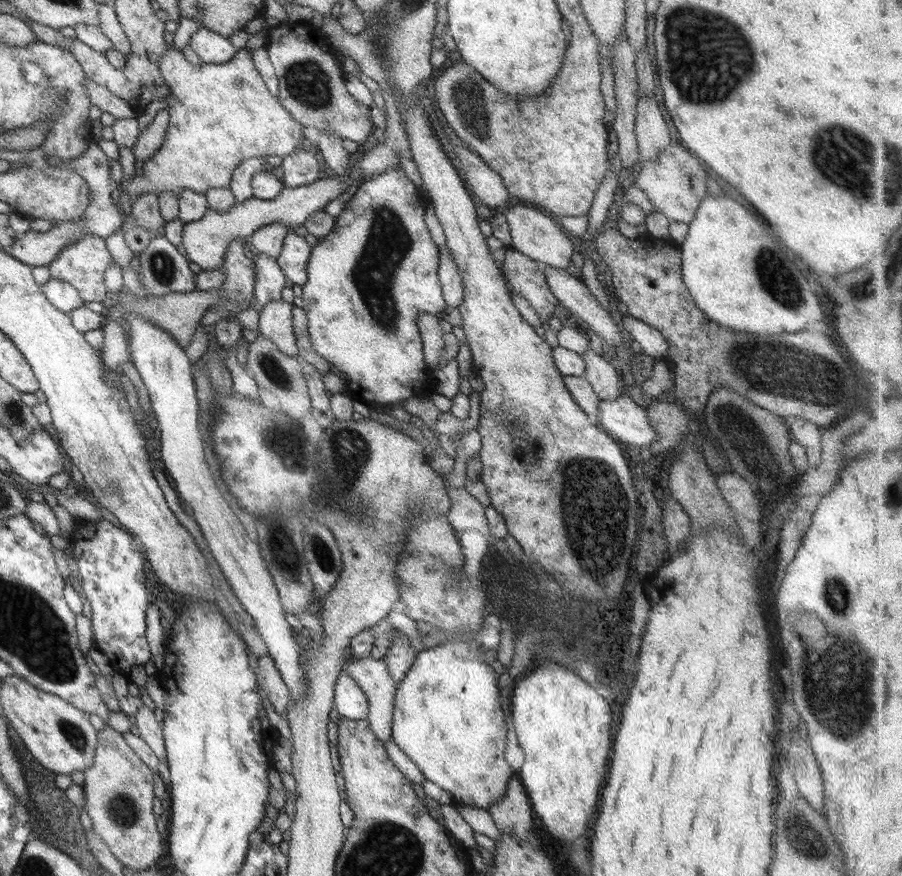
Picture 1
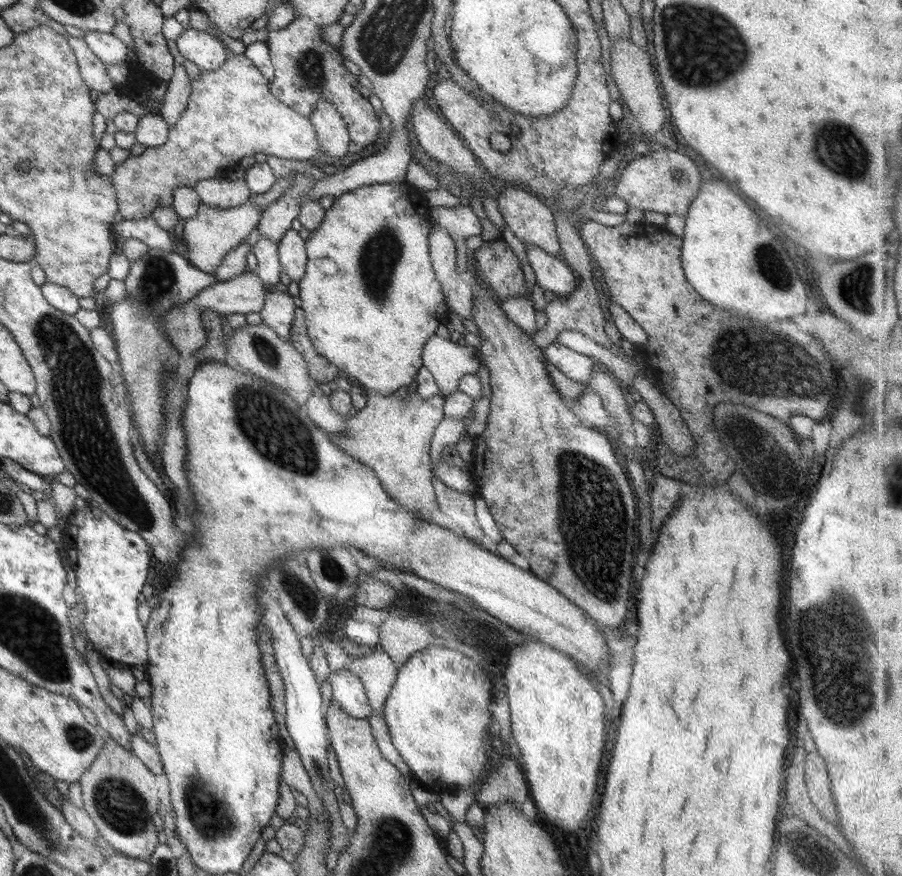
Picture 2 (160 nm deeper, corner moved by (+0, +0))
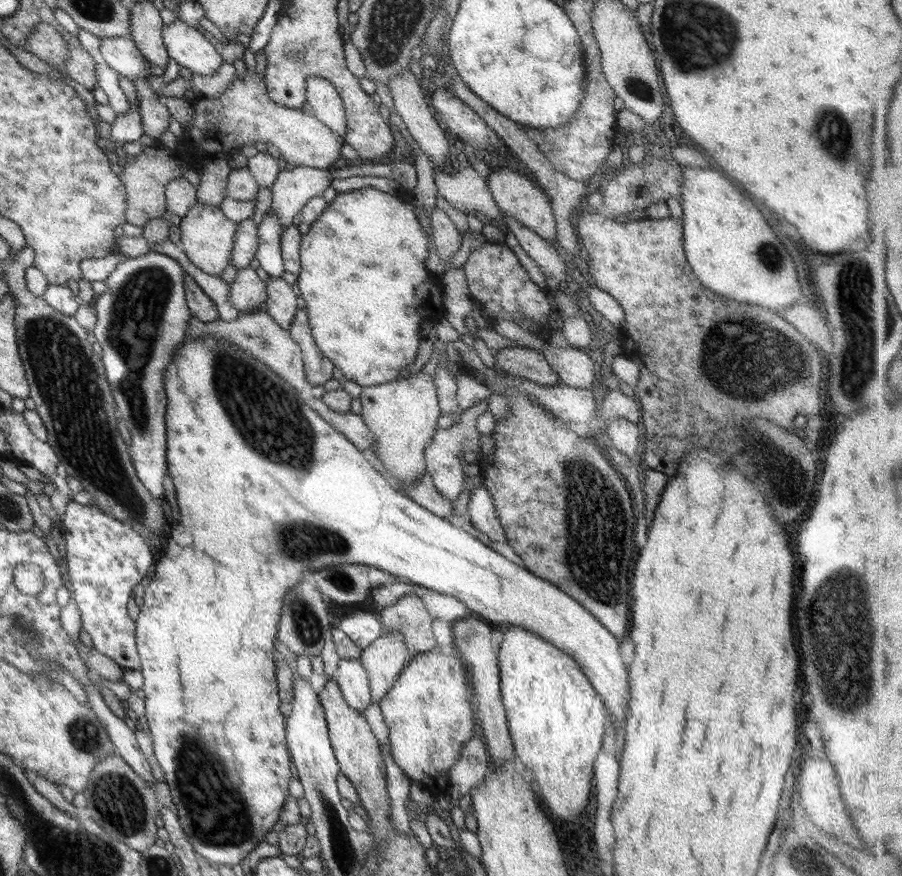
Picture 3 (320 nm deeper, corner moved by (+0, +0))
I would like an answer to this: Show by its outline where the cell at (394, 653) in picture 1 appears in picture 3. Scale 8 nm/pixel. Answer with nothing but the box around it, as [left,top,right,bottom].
[377,595,434,653]

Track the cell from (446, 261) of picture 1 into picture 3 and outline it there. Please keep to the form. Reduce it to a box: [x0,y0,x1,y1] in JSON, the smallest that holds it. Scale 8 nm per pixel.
[429,208,462,266]

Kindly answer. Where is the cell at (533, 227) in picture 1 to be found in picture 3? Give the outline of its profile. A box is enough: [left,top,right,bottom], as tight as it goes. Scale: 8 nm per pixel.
[486,166,556,243]

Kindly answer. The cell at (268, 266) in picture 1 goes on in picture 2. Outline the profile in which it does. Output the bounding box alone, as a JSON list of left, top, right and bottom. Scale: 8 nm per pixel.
[250,238,281,291]

